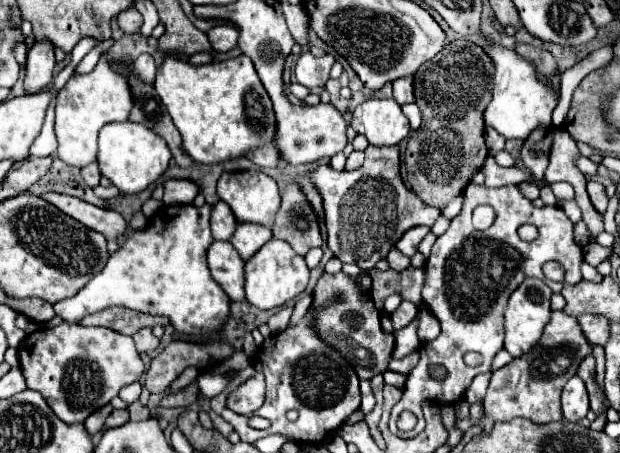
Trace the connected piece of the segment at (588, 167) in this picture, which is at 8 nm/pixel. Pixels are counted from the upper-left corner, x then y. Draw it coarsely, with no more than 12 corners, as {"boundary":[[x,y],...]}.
{"boundary":[[576,156],[576,166],[586,176],[596,174],[598,164],[590,158]]}

